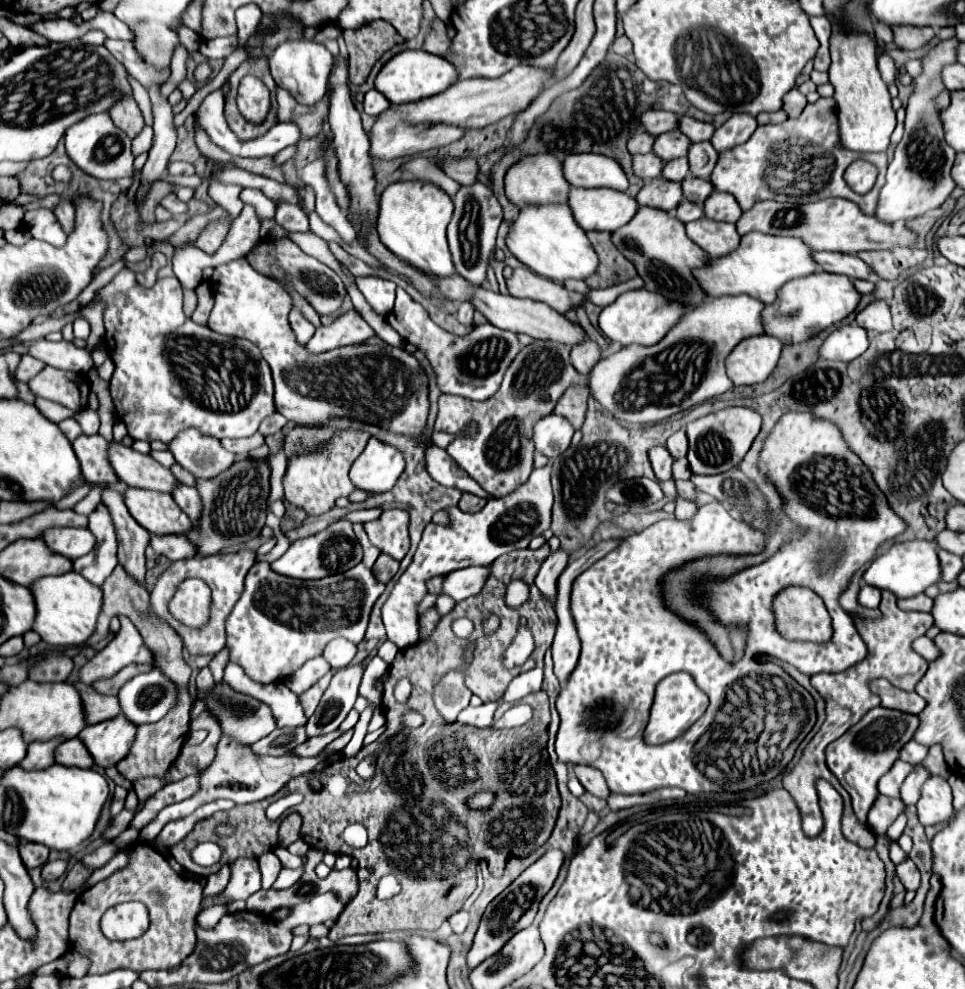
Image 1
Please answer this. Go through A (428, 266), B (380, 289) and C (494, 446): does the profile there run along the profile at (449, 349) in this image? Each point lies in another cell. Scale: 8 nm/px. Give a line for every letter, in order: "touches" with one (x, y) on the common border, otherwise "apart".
A: apart
B: touches (394, 302)
C: touches (490, 395)

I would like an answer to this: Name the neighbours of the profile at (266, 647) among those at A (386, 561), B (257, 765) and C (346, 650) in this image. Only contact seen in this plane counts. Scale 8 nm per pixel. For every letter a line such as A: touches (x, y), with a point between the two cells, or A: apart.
A: touches (375, 576)
B: apart
C: touches (338, 637)

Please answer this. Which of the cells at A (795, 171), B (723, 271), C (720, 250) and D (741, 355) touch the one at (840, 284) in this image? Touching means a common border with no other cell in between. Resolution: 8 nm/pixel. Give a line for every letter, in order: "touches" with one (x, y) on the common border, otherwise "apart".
A: apart
B: touches (788, 281)
C: apart
D: touches (775, 337)

